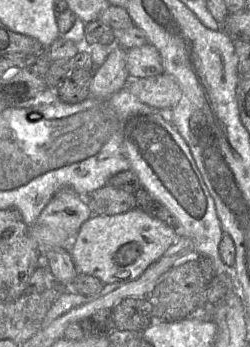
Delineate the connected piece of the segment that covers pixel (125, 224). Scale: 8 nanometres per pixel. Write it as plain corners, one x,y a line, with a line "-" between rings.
137,208
110,216
92,215
79,230
72,260
78,273
96,277
103,284
127,283
156,262
177,236
172,227

